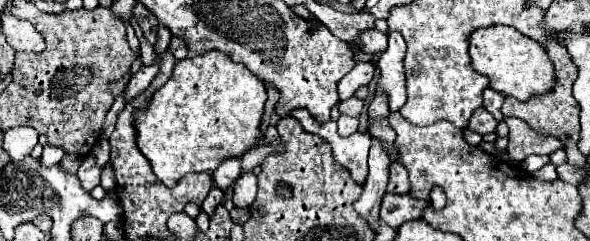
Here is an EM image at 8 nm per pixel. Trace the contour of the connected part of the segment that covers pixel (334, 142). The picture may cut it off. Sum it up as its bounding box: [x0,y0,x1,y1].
[292,109,370,185]

